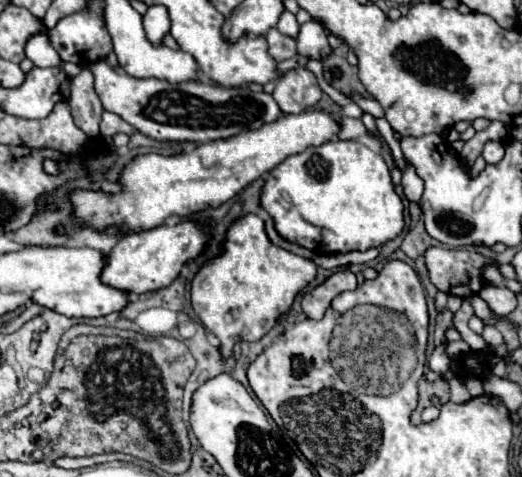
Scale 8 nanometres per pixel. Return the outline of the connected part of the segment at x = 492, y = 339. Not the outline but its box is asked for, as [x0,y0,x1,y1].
[483,326,503,346]

